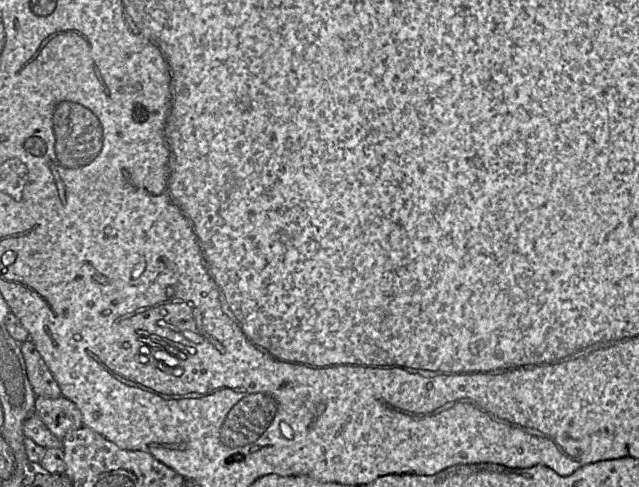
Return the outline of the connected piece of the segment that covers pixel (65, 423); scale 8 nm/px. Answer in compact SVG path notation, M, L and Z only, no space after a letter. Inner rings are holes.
M37 396L35 413L51 433L61 440L72 431L83 426L80 410L64 396L55 399Z

